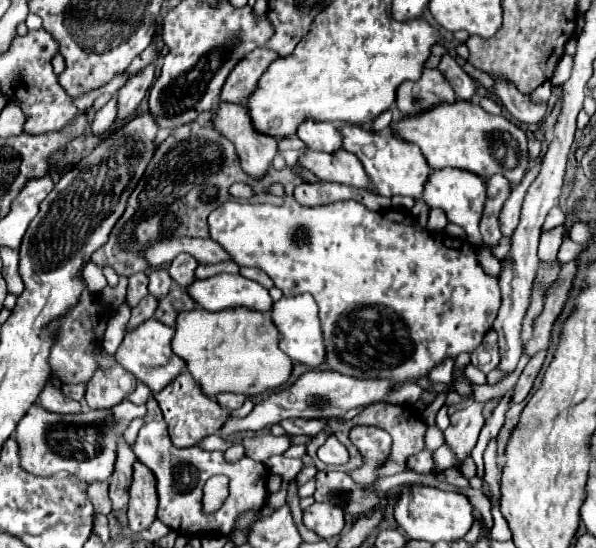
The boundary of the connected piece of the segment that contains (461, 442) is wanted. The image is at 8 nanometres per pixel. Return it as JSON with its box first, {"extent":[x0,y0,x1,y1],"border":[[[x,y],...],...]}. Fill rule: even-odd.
{"extent":[444,403,484,467],"border":[[[470,403],[466,409],[450,415],[450,427],[444,431],[444,443],[452,449],[456,457],[456,467],[460,467],[466,457],[470,457],[482,427],[484,417],[480,403]]]}

